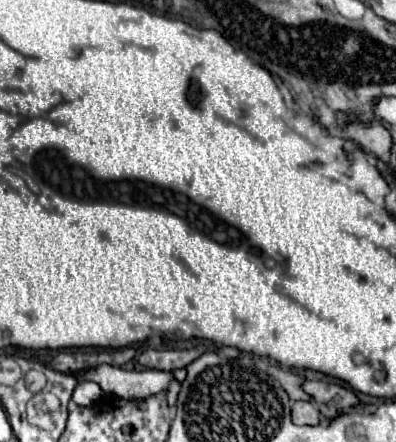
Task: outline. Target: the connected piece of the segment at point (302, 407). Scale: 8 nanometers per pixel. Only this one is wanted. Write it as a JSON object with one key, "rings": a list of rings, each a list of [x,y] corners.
{"rings":[[[292,402],[290,414],[292,414],[292,422],[300,424],[300,426],[304,426],[304,424],[318,426],[322,422],[320,410],[312,402]]]}

